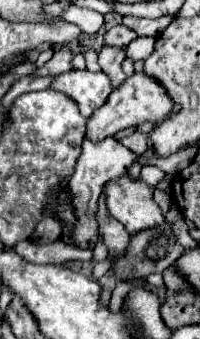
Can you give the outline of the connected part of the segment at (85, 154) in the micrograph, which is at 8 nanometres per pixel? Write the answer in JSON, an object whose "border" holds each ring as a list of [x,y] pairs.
{"border":[[[106,138],[102,142],[90,142],[84,140],[82,142],[82,154],[78,158],[74,176],[70,178],[70,194],[72,194],[72,206],[74,206],[74,228],[70,234],[70,242],[80,248],[94,248],[96,240],[98,240],[98,220],[96,220],[96,212],[98,212],[98,200],[102,196],[102,186],[110,180],[110,178],[118,178],[122,174],[128,172],[128,168],[132,166],[132,162],[138,160],[138,156],[134,152],[130,152],[128,148],[124,148],[122,144],[118,144],[118,140],[114,138]]]}

